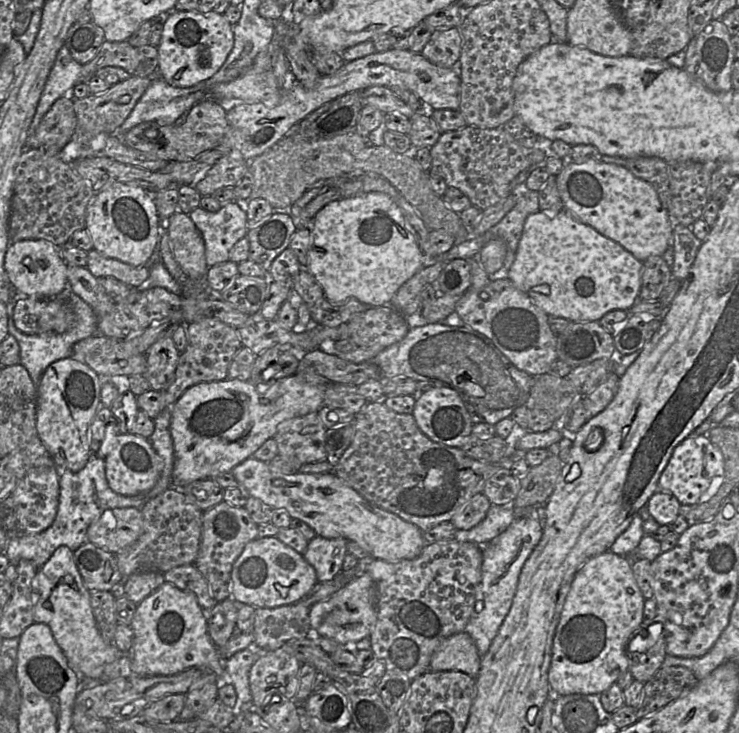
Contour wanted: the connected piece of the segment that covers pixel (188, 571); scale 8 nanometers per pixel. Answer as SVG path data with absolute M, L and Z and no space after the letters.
M195 565L175 567L163 573L163 576L165 582L175 585L182 591L193 593L202 610L210 610L218 603L211 593L206 579Z

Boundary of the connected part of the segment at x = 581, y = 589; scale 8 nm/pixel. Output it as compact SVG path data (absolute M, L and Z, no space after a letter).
M610 551L592 557L577 571L553 637L548 682L556 696L601 694L629 668L627 648L643 621L645 598L632 571L632 560Z

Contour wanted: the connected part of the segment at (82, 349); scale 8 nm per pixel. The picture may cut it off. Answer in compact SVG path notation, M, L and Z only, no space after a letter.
M102 335L85 338L74 344L71 358L86 364L100 377L144 375L146 355L118 358L119 341L122 340Z

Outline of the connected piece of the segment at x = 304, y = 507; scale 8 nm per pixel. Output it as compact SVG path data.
M251 457L235 466L230 473L249 496L305 522L317 536L344 538L357 543L374 559L387 562L414 559L425 547L423 533L415 524L369 502L332 472L283 474L272 470L268 463Z

